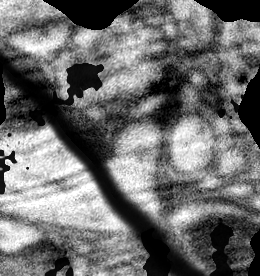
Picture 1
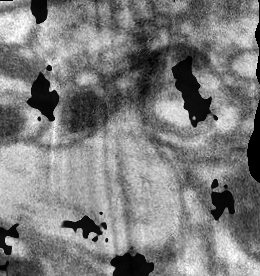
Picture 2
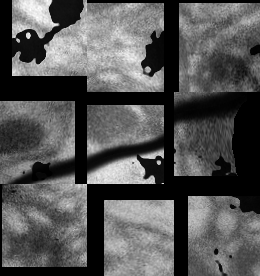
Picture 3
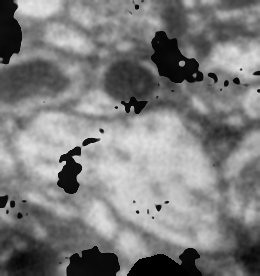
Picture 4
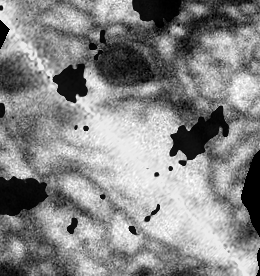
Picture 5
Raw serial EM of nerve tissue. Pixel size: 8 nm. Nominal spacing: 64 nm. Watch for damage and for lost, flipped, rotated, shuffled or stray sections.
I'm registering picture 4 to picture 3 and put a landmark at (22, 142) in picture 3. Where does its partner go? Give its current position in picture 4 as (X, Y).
(43, 88)

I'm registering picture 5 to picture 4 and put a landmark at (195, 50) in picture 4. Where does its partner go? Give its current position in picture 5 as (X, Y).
(188, 37)

